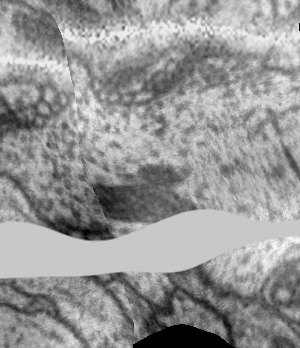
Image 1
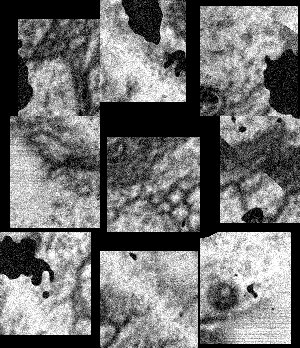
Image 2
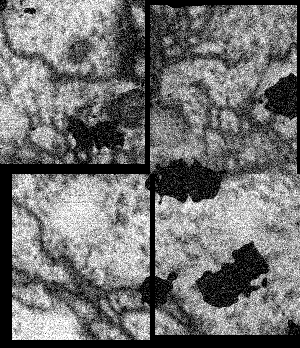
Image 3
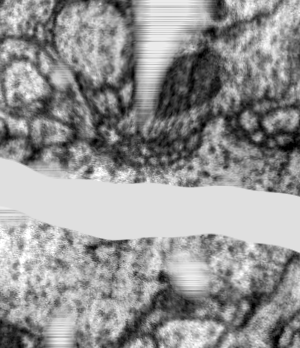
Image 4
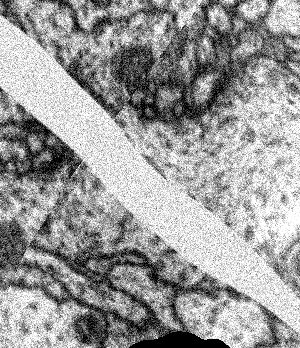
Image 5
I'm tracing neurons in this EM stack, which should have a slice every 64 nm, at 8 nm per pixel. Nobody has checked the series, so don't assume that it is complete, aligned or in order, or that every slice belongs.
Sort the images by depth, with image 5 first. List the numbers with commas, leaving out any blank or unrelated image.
5, 3, 4, 1, 2

